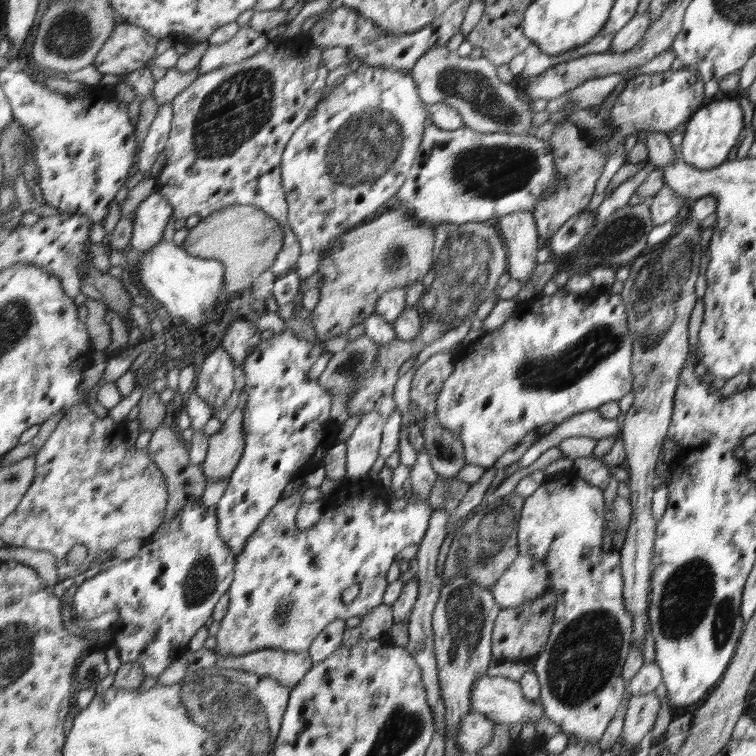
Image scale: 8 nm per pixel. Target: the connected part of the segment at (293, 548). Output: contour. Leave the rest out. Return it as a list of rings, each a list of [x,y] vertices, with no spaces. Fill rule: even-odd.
[[[298,492],[278,501],[274,514],[258,525],[258,534],[246,542],[246,550],[238,554],[237,566],[234,569],[234,583],[228,590],[229,606],[224,619],[219,622],[217,643],[214,653],[218,658],[237,657],[262,649],[282,649],[294,652],[308,652],[312,640],[334,620],[348,620],[352,617],[363,617],[382,605],[382,594],[386,592],[388,582],[386,572],[394,556],[416,544],[420,546],[425,538],[431,508],[422,501],[410,497],[402,510],[390,510],[386,504],[368,504],[364,498],[350,500],[344,506],[325,510],[322,516],[310,528],[300,529],[296,524],[296,515],[303,505],[303,494]],[[358,584],[360,594],[351,604],[344,604],[342,593],[350,586]]]

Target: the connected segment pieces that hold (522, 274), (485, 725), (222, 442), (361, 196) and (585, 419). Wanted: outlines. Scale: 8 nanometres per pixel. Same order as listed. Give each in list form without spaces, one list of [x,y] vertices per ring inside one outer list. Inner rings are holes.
[[[518,211],[500,218],[498,228],[500,237],[507,250],[507,272],[511,278],[516,278],[521,285],[527,284],[536,266],[536,252],[538,252],[538,233],[536,232],[534,216],[530,211]]]
[[[471,711],[459,726],[457,743],[461,752],[476,753],[486,748],[494,736],[494,722],[484,714]]]
[[[245,399],[238,408],[222,423],[222,429],[209,436],[207,455],[203,466],[203,473],[210,481],[222,480],[232,474],[241,459],[245,445],[245,432],[243,431],[243,414]]]
[[[366,65],[357,66],[357,70],[347,74],[346,80],[336,86],[332,92],[318,104],[318,109],[314,115],[310,115],[297,133],[290,138],[286,148],[286,158],[281,158],[281,181],[286,182],[286,196],[290,198],[290,222],[287,222],[292,232],[297,236],[301,254],[312,253],[313,250],[327,251],[330,245],[342,237],[350,229],[357,228],[368,221],[374,221],[374,218],[382,217],[382,214],[392,210],[394,202],[398,202],[397,193],[406,182],[409,170],[421,152],[422,138],[425,137],[426,124],[428,124],[429,112],[427,107],[420,99],[416,81],[410,71],[400,71],[398,68],[368,67]]]
[[[598,409],[585,410],[569,416],[566,420],[554,425],[553,430],[544,434],[523,454],[517,464],[517,470],[530,466],[540,458],[548,448],[558,446],[562,440],[570,437],[590,437],[593,439],[620,436],[621,428],[616,419],[606,420]]]

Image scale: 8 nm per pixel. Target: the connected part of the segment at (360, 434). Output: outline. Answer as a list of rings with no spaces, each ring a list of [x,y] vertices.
[[[377,410],[361,415],[360,422],[345,444],[345,482],[364,479],[378,460],[384,423]]]

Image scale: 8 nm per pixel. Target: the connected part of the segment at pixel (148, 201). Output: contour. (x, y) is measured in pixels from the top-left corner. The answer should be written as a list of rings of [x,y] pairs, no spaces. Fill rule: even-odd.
[[[157,190],[149,195],[134,212],[130,248],[140,254],[151,250],[163,240],[164,228],[172,216],[172,206]]]

